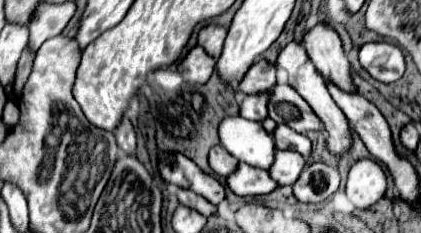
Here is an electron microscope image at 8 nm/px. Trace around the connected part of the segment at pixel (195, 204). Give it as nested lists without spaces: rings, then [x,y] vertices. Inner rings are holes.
[[[178,189],[178,191],[176,191],[176,195],[178,195],[180,203],[184,203],[184,205],[188,205],[188,207],[196,209],[196,211],[200,211],[204,217],[218,215],[216,205],[212,205],[208,199],[204,199],[204,197],[196,195],[194,191],[188,191],[188,189]]]

